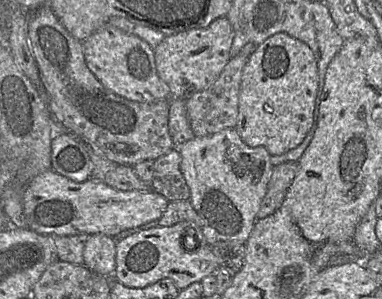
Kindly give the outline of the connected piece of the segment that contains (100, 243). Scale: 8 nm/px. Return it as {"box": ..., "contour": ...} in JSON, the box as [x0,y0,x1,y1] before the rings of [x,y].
{"box":[82,234,116,277],"contour":[[[103,234],[89,236],[82,255],[82,265],[90,271],[106,277],[113,277],[116,269],[116,241]]]}

